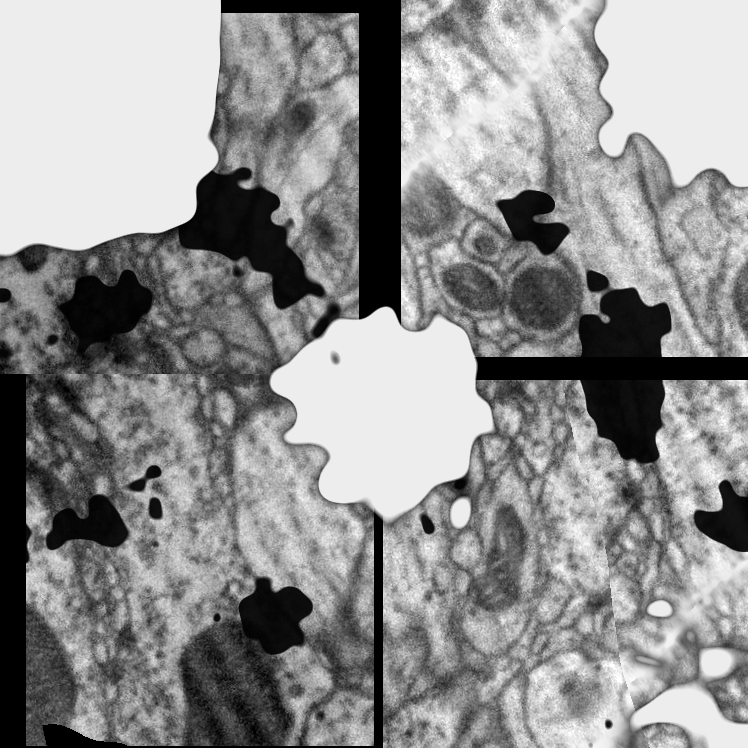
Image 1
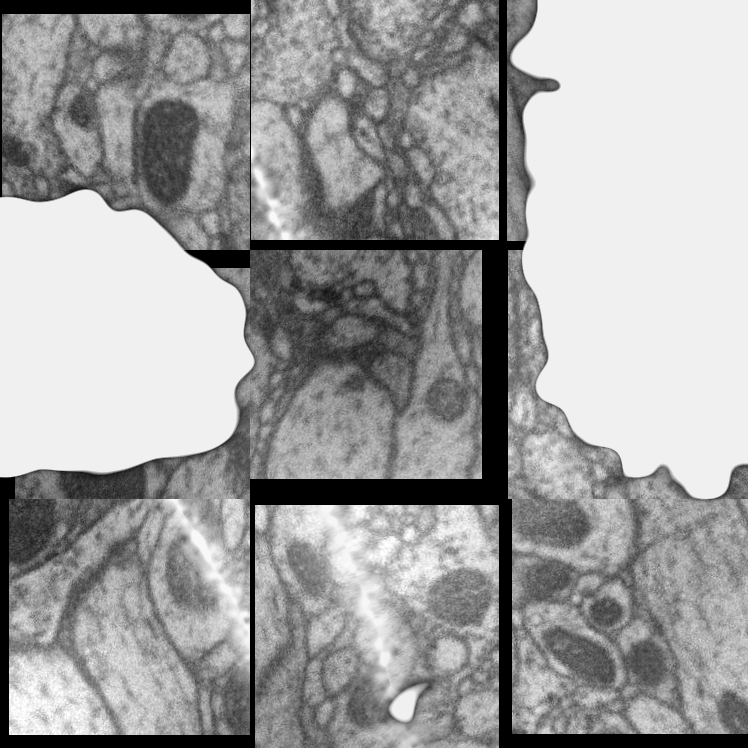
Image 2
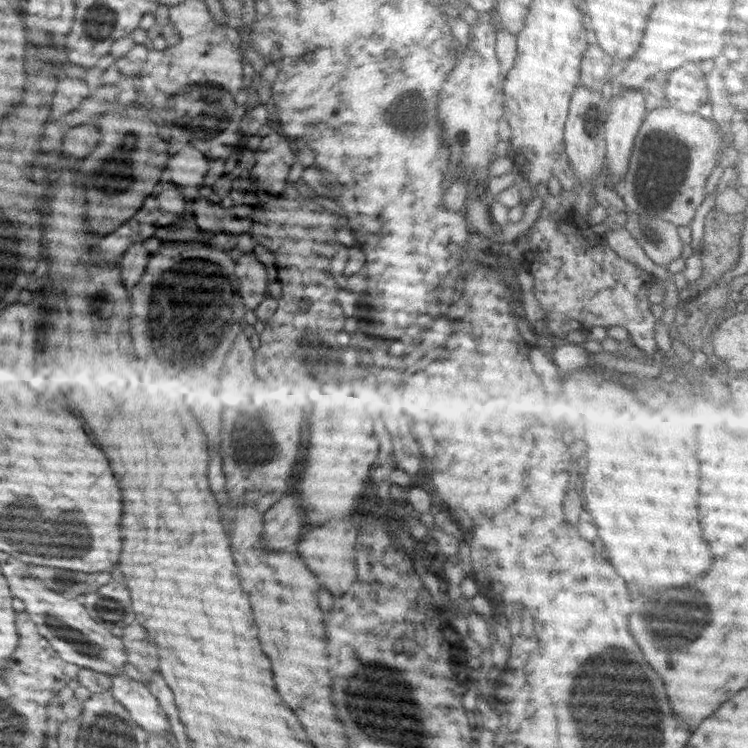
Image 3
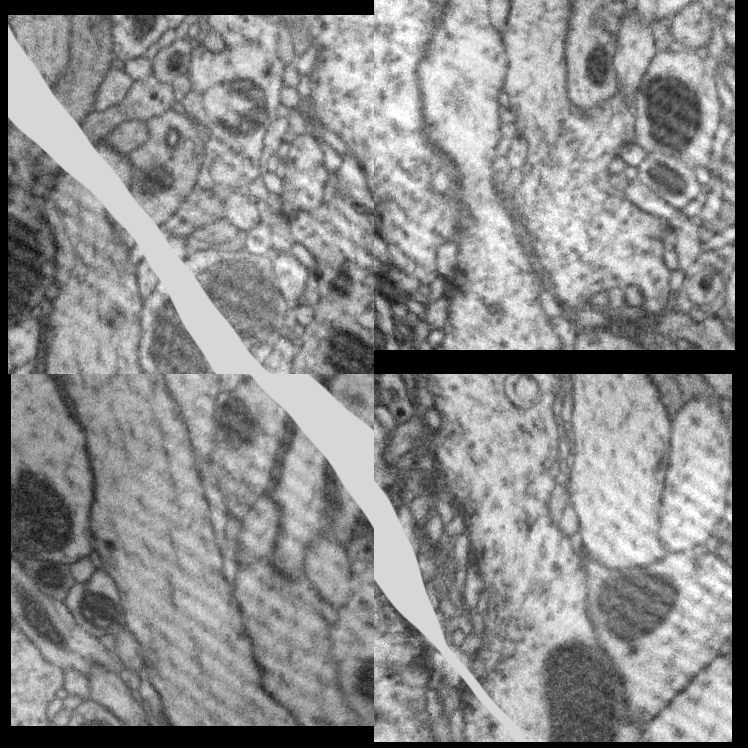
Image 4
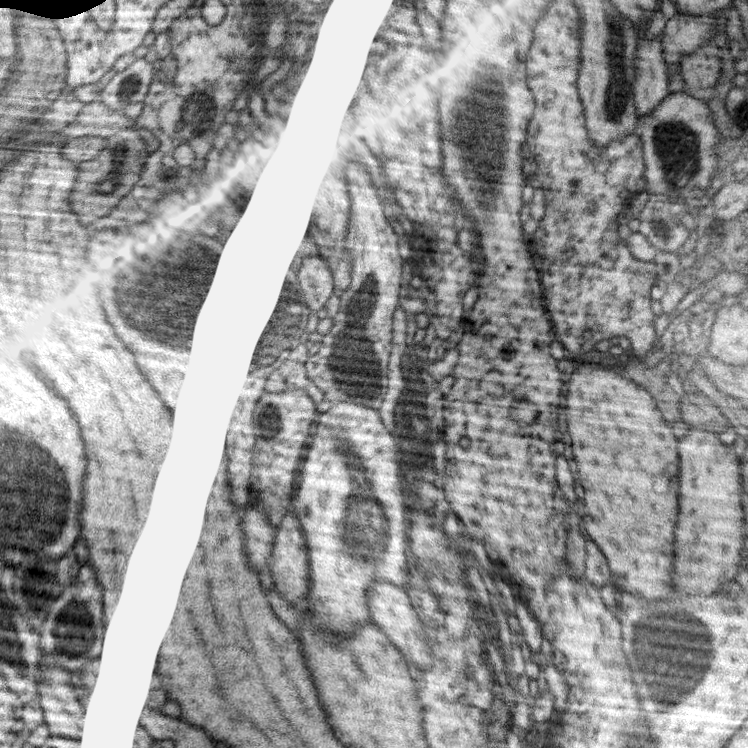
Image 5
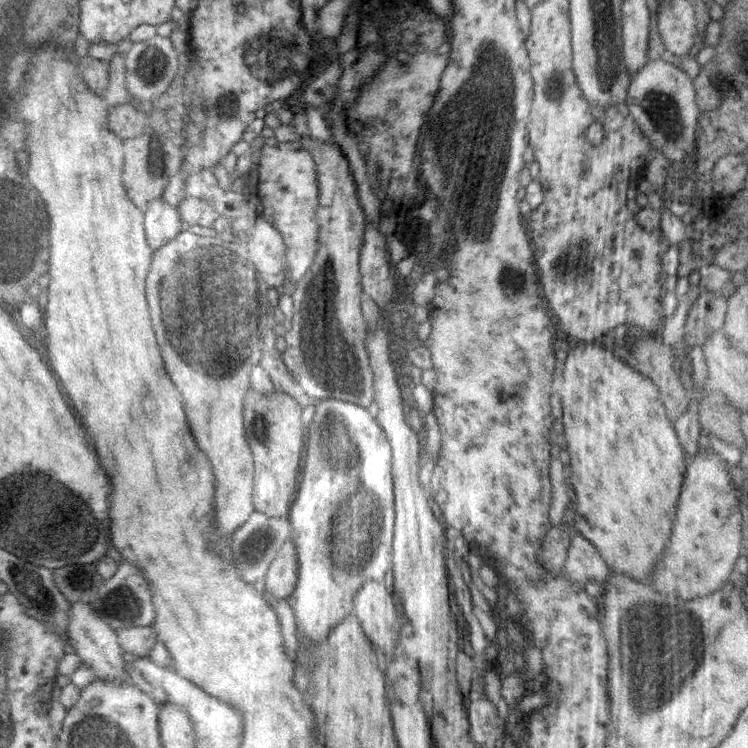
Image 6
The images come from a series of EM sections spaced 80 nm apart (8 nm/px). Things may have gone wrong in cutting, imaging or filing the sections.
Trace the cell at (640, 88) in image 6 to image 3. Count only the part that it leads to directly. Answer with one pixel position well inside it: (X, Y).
(674, 153)

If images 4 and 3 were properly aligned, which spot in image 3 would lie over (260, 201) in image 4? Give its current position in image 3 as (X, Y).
(225, 199)

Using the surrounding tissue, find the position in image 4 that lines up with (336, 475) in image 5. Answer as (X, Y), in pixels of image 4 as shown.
(312, 471)

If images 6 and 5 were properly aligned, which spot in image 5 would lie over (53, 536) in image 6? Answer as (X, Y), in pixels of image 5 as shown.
(24, 508)

